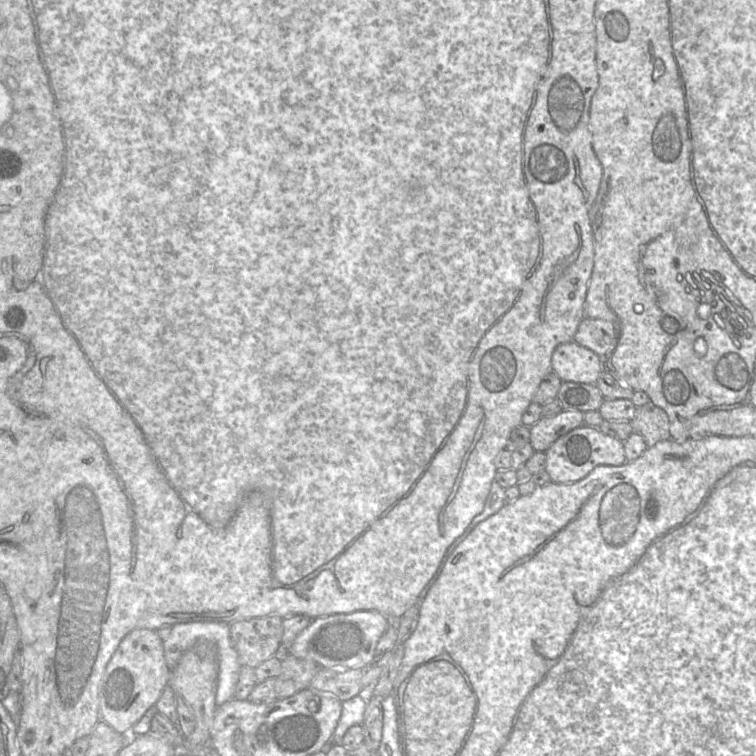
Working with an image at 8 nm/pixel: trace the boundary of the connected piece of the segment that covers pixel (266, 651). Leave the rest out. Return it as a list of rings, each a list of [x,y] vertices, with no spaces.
[[[265,616],[230,623],[230,640],[241,666],[256,668],[283,650],[283,618]]]

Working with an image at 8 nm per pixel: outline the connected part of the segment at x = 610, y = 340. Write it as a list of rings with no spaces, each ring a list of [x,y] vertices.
[[[584,318],[577,328],[573,341],[602,358],[615,349],[618,331],[616,326],[607,320]]]

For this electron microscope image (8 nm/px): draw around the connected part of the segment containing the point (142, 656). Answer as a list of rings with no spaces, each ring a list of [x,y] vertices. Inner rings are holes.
[[[148,628],[132,630],[122,639],[105,669],[99,691],[101,721],[121,734],[128,732],[155,706],[171,675],[172,670],[165,660],[163,640],[157,633]]]

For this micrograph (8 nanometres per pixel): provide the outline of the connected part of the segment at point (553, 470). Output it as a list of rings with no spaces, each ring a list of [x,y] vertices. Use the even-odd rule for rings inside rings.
[[[582,425],[559,437],[545,452],[545,470],[550,483],[574,483],[598,466],[618,466],[626,462],[623,441],[602,433],[598,427]]]

